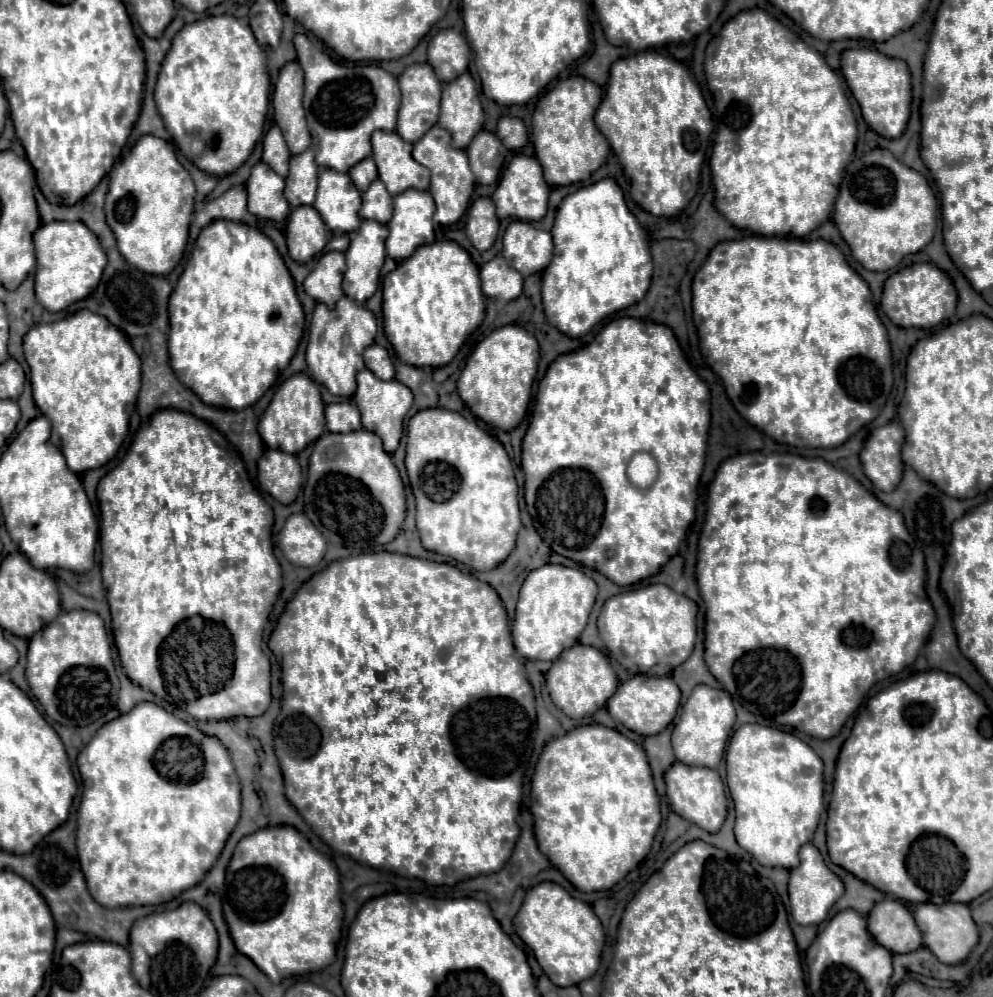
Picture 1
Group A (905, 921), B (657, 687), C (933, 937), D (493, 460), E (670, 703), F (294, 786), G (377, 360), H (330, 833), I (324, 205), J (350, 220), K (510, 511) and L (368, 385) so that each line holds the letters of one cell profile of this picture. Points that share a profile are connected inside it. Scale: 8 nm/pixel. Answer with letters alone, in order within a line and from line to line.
A
B E
C
D K
F H
G
I J
L

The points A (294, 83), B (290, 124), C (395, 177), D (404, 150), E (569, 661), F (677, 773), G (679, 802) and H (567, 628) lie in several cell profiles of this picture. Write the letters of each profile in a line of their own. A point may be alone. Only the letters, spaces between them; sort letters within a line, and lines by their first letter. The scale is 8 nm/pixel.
A B
C D
E
F G
H

